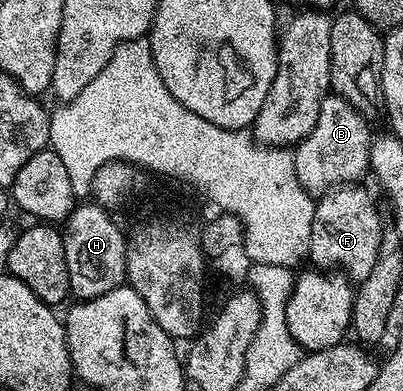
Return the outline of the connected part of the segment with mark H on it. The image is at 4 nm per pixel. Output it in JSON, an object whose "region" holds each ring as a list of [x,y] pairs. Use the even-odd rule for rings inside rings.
{"region":[[[84,201],[81,205],[73,206],[71,213],[68,214],[68,218],[64,220],[62,224],[62,234],[64,237],[64,248],[66,249],[66,269],[70,269],[70,292],[77,300],[83,301],[85,299],[93,299],[94,297],[102,297],[106,293],[110,293],[110,289],[121,286],[126,279],[126,249],[128,244],[126,242],[125,232],[120,232],[120,227],[111,219],[109,212],[105,208],[101,207],[99,203],[95,201]]]}

